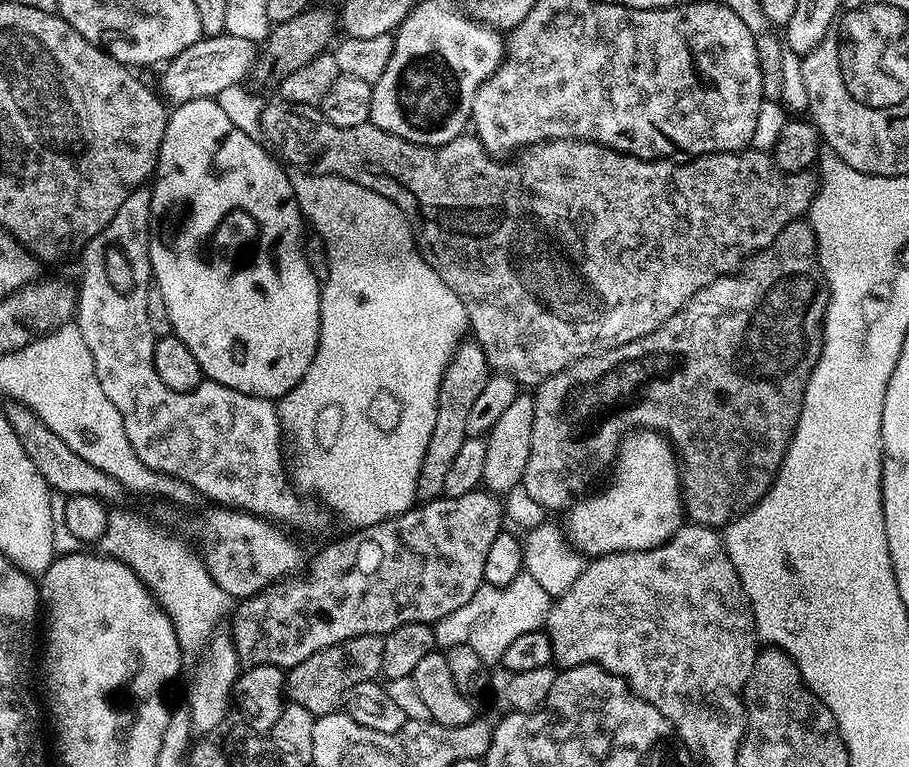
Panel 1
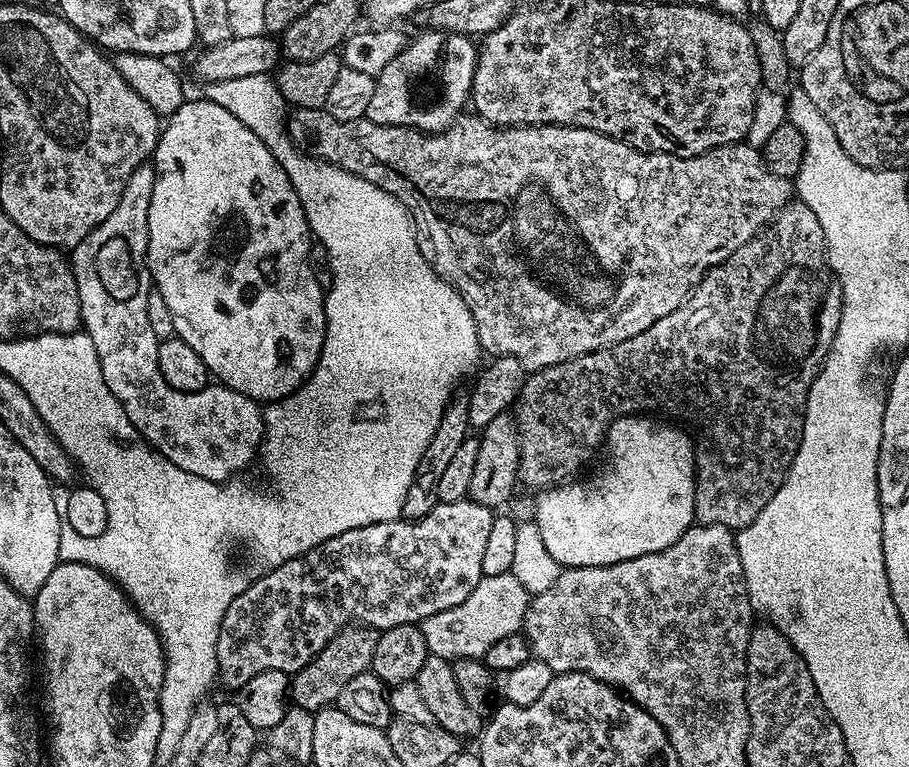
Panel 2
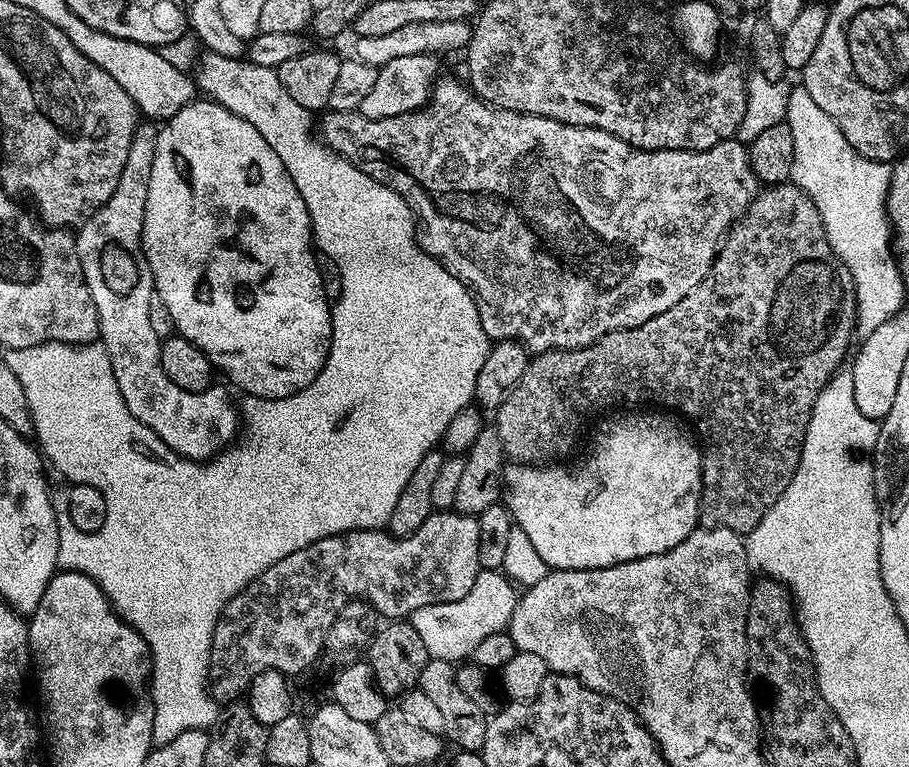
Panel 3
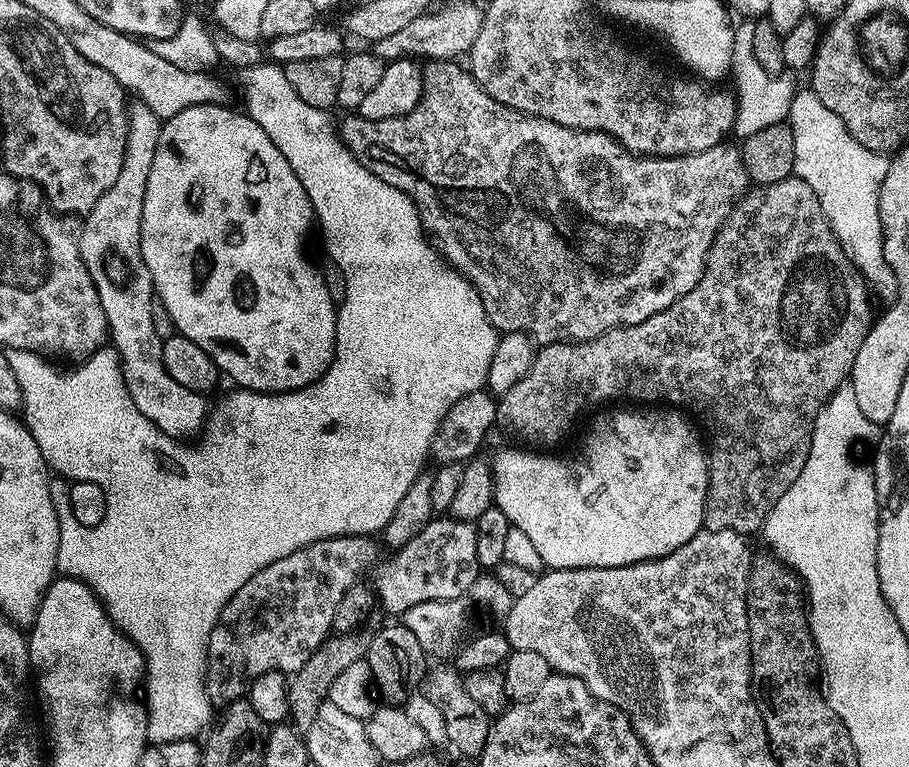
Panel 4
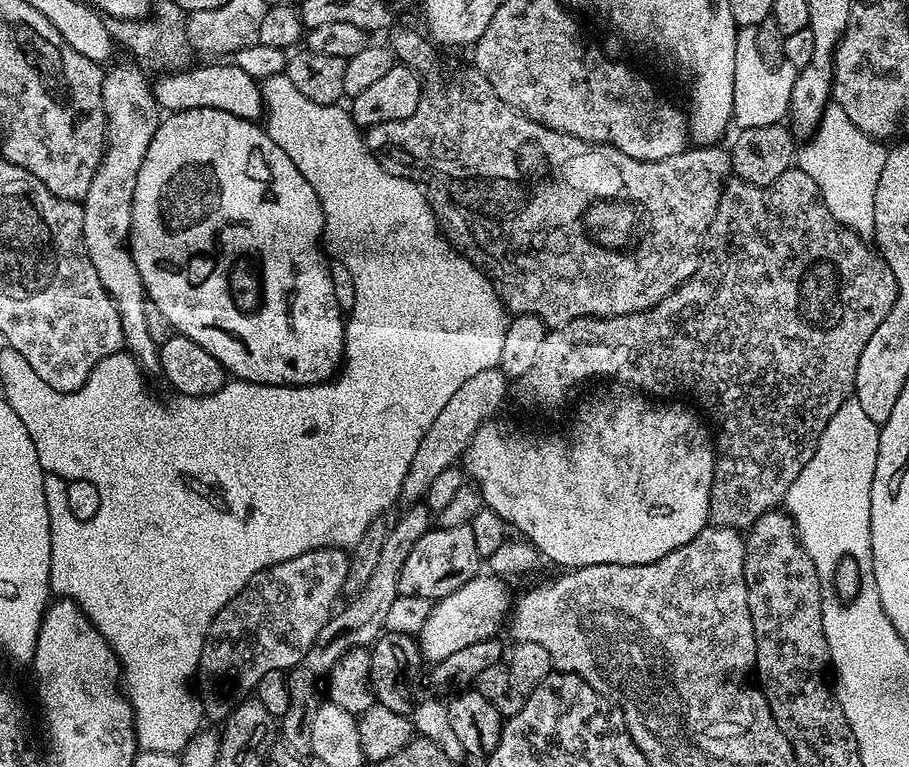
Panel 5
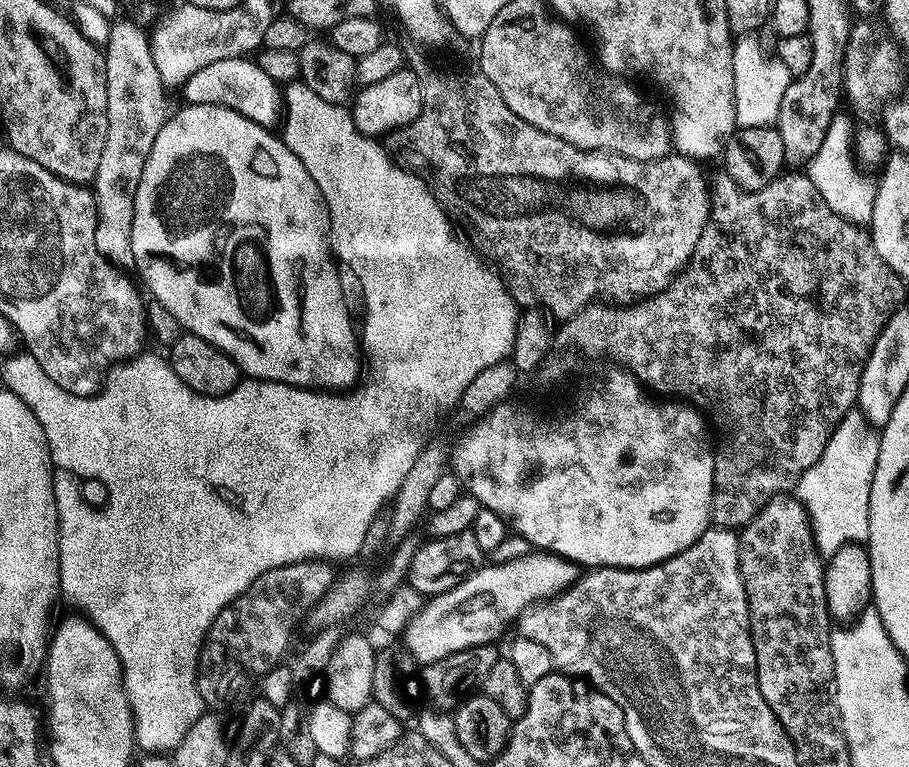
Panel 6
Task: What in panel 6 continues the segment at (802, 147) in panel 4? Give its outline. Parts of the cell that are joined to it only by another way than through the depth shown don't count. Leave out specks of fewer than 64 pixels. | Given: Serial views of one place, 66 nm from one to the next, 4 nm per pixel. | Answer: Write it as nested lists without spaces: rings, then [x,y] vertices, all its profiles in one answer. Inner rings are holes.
[[[837,114],[826,130],[826,138],[822,138],[822,146],[818,146],[818,154],[806,165],[806,175],[818,186],[818,194],[826,198],[830,210],[851,221],[852,224],[868,226],[874,214],[874,198],[876,184],[868,182],[859,172],[858,161],[854,155],[854,134],[844,114]]]

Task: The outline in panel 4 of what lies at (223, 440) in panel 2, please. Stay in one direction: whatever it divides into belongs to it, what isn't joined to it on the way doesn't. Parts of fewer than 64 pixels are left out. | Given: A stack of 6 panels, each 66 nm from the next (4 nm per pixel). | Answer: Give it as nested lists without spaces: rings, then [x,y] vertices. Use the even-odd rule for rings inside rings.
[[[136,280],[128,290],[114,290],[104,292],[106,298],[102,304],[114,306],[106,310],[111,347],[120,356],[120,363],[124,370],[124,381],[128,386],[128,393],[134,398],[134,404],[160,432],[167,436],[186,438],[190,432],[197,433],[206,418],[205,397],[198,392],[186,390],[186,386],[178,386],[170,374],[166,374],[166,366],[162,362],[162,346],[164,341],[154,331],[154,321],[150,318],[150,304],[144,300],[144,284]]]

